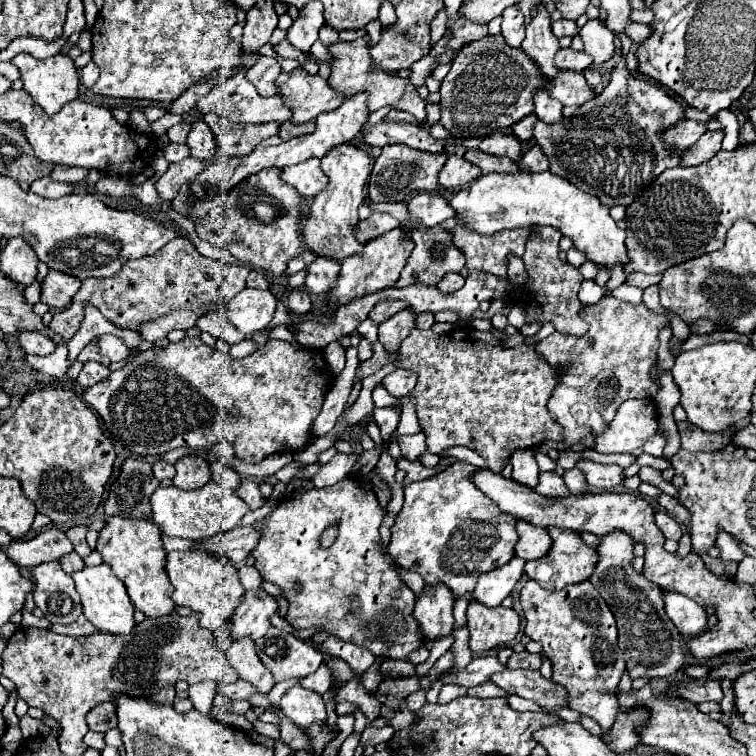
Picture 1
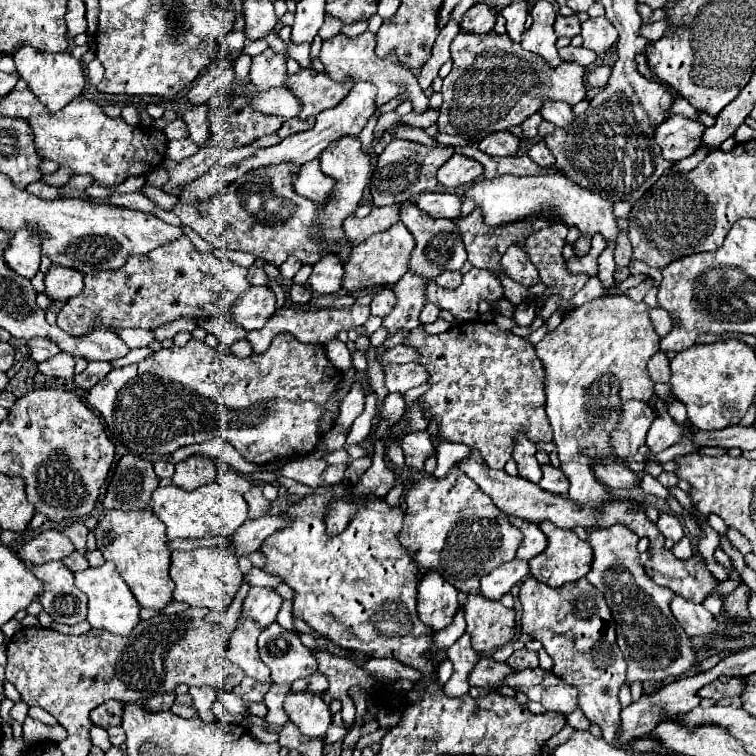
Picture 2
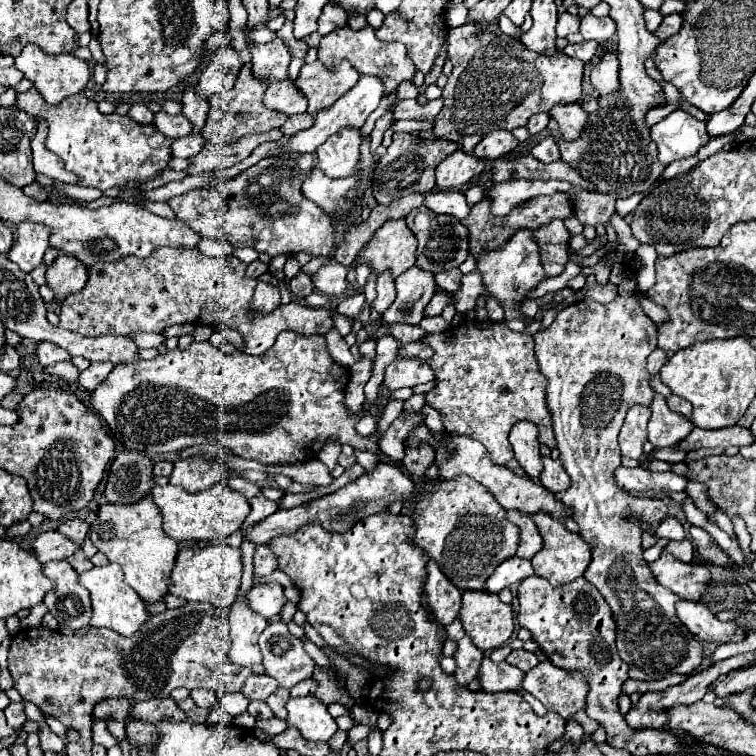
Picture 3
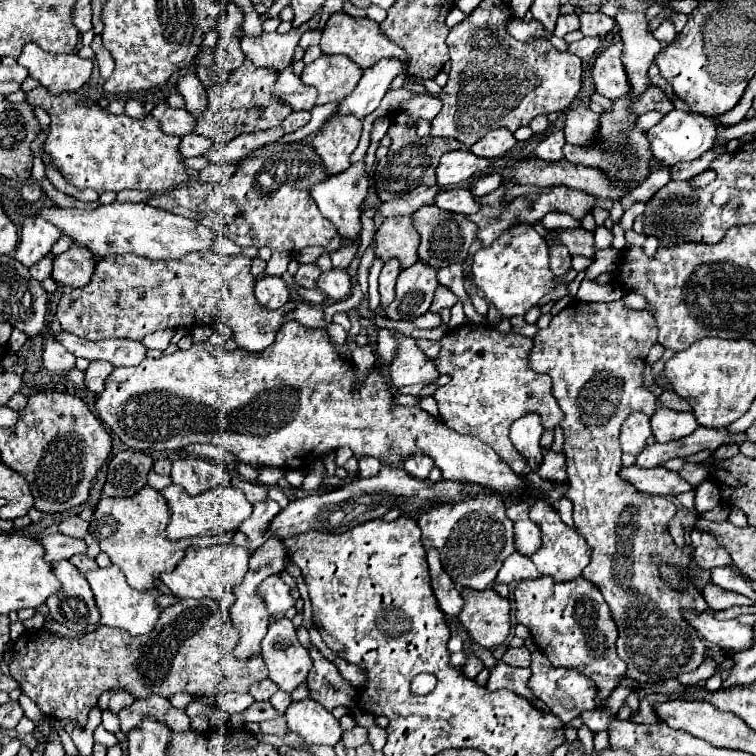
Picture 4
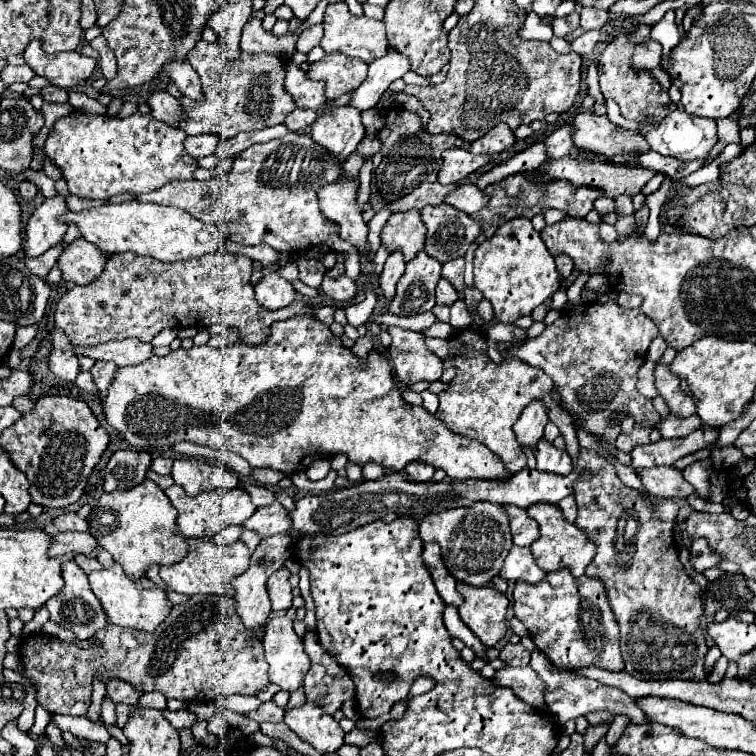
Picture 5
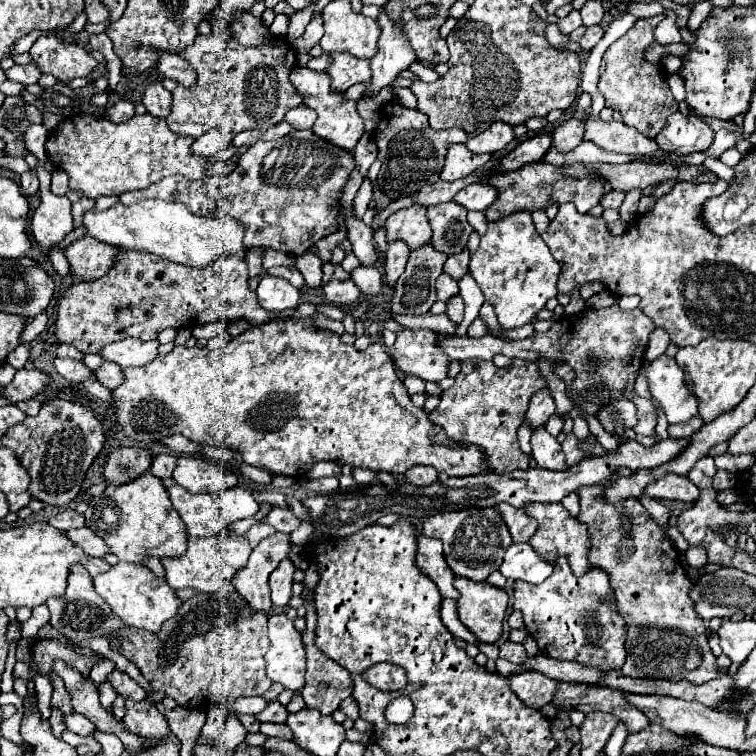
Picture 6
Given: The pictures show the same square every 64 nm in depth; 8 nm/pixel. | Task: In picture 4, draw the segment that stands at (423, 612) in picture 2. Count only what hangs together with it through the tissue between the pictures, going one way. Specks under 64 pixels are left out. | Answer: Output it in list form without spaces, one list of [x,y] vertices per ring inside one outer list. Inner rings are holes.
[[[436,548],[426,550],[426,560],[428,560],[428,566],[430,566],[432,588],[434,588],[438,604],[440,604],[440,610],[446,616],[458,616],[460,608],[464,606],[464,598],[456,590],[456,584],[452,582],[452,578],[444,572],[444,568],[440,564],[440,554],[436,552]]]

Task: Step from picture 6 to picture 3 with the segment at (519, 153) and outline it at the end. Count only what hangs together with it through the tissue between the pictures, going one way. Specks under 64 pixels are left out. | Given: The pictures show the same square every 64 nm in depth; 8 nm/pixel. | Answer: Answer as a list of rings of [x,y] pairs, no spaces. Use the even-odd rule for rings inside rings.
[[[486,182],[486,184],[474,184],[474,186],[470,186],[470,188],[466,190],[466,198],[468,198],[468,204],[470,204],[470,206],[474,206],[476,202],[480,202],[480,200],[484,198],[488,184],[492,184],[492,182]]]

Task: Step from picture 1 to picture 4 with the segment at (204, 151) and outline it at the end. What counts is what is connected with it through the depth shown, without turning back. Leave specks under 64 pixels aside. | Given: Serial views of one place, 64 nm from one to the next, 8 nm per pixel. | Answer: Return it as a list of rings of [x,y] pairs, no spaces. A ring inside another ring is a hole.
[[[186,72],[178,78],[178,92],[184,96],[186,100],[186,110],[196,116],[200,114],[200,110],[206,108],[208,104],[208,98],[206,98],[206,92],[204,92],[204,86],[200,84],[198,76],[194,72]]]

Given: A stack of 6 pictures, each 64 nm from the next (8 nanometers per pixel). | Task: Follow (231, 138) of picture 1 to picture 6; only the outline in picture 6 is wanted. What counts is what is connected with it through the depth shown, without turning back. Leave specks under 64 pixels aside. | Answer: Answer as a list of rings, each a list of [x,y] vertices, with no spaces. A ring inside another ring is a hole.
[[[214,20],[212,34],[198,34],[184,50],[184,58],[196,72],[194,86],[176,86],[172,90],[172,112],[168,128],[180,136],[200,138],[210,128],[222,126],[234,132],[252,128],[270,128],[284,120],[284,114],[302,104],[300,94],[290,82],[290,74],[298,64],[292,44],[280,38],[268,38],[258,46],[242,46],[228,32],[224,20]]]

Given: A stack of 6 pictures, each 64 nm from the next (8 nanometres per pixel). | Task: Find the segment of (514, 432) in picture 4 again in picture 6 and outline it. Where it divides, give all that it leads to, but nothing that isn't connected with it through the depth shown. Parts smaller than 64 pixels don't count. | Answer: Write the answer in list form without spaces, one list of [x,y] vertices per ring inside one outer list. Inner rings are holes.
[[[546,386],[542,388],[540,392],[536,392],[532,398],[530,398],[530,408],[526,412],[526,422],[532,426],[532,428],[538,428],[538,426],[544,426],[546,420],[556,412],[556,406],[554,406],[554,398],[552,398],[552,390]]]

